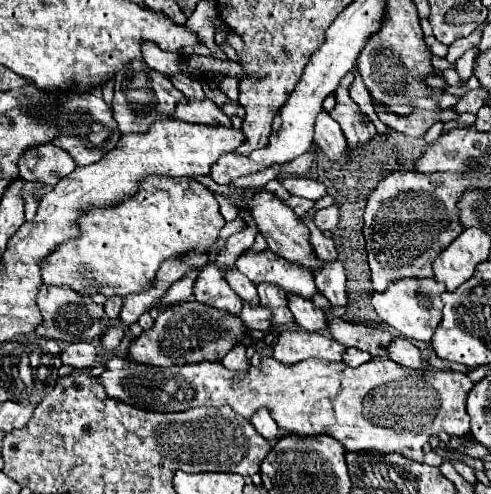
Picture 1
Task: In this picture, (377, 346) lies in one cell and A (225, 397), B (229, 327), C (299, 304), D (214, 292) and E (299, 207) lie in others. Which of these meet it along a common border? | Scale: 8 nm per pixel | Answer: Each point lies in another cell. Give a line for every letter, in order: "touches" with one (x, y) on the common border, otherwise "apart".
A: touches (381, 356)
B: apart
C: touches (328, 319)
D: apart
E: apart

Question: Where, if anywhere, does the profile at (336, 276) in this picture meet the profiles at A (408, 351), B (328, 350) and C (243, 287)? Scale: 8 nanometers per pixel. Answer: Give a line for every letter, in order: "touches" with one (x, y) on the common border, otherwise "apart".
A: apart
B: apart
C: apart

